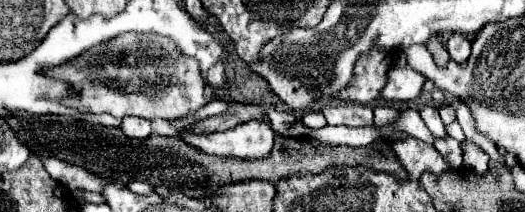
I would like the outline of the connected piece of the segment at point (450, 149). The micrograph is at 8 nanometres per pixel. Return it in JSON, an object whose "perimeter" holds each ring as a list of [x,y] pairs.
{"perimeter":[[[444,137],[444,139],[434,139],[434,147],[448,157],[448,161],[452,161],[452,165],[462,167],[462,149],[460,143],[452,137]]]}

